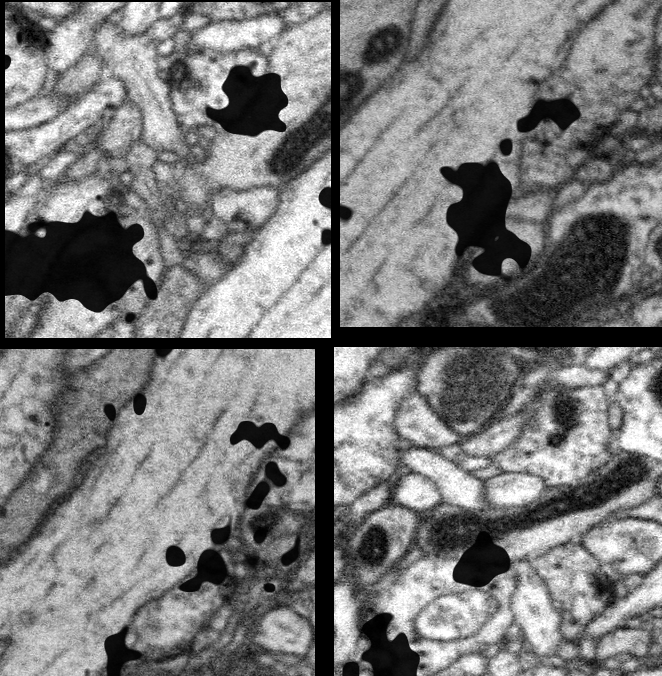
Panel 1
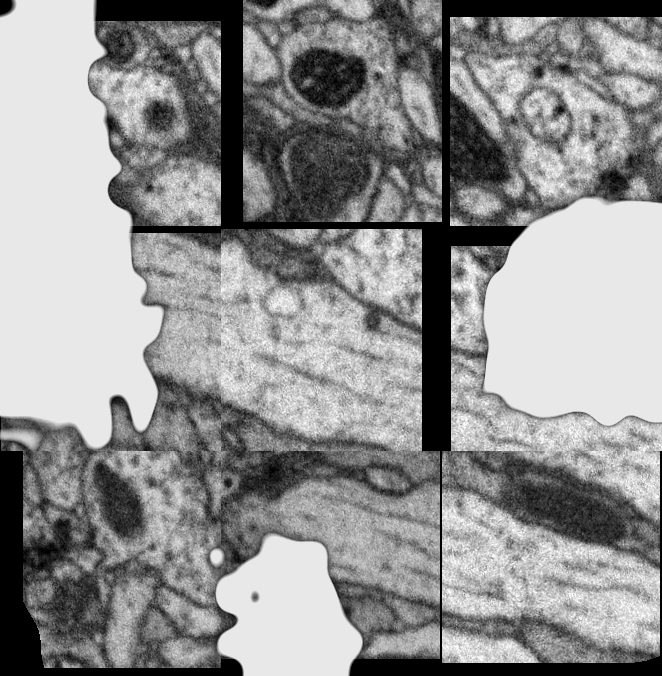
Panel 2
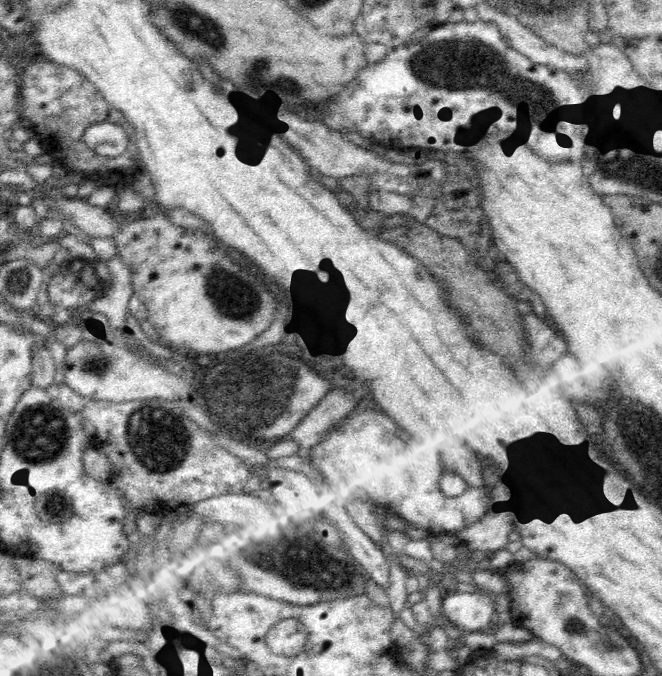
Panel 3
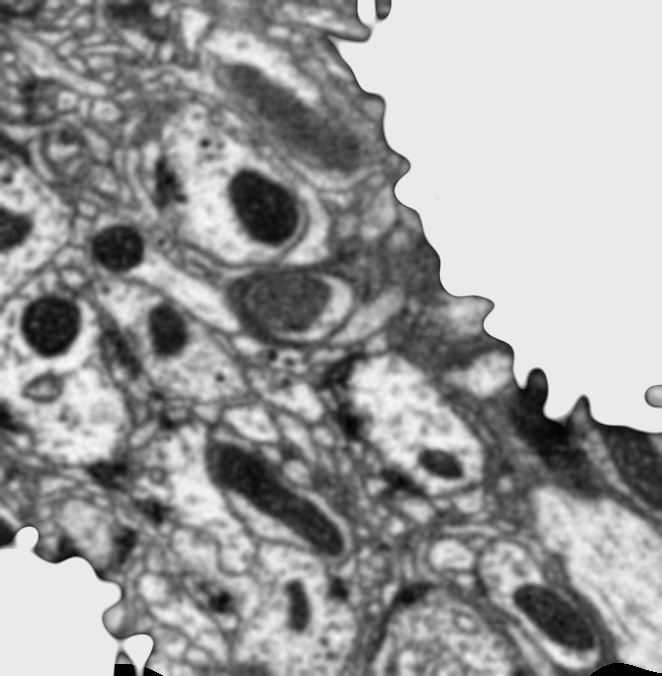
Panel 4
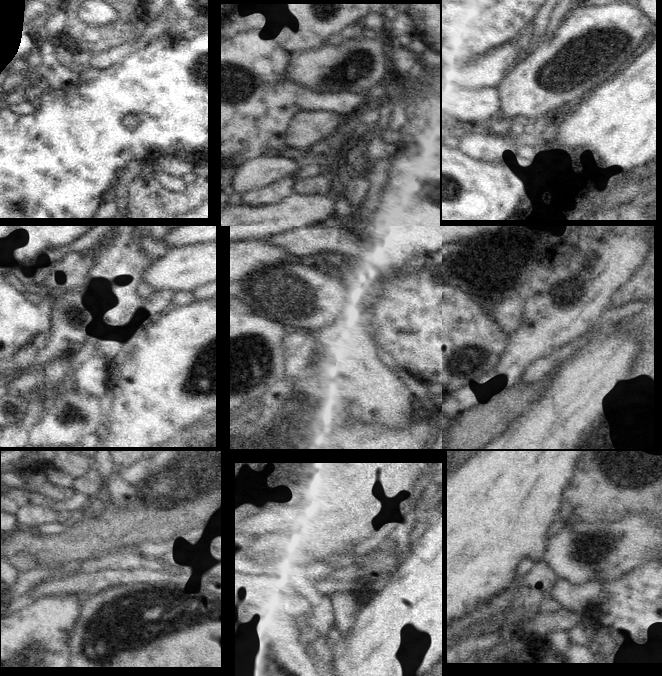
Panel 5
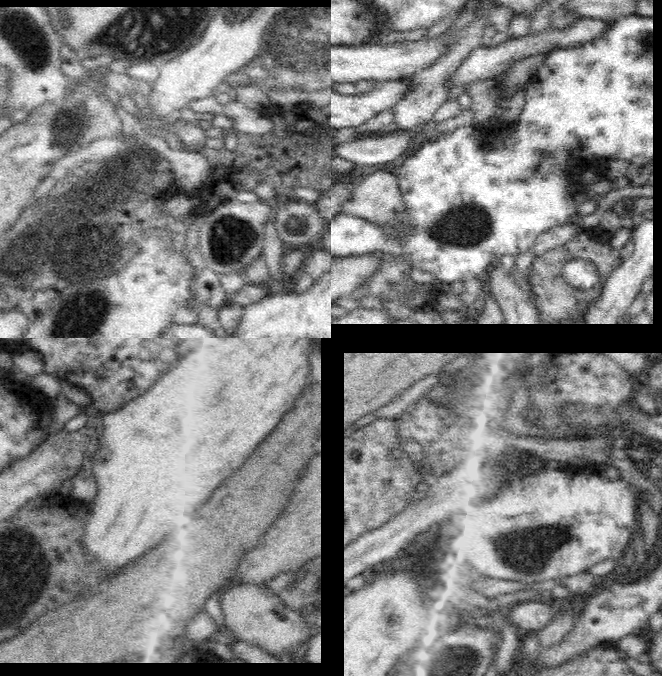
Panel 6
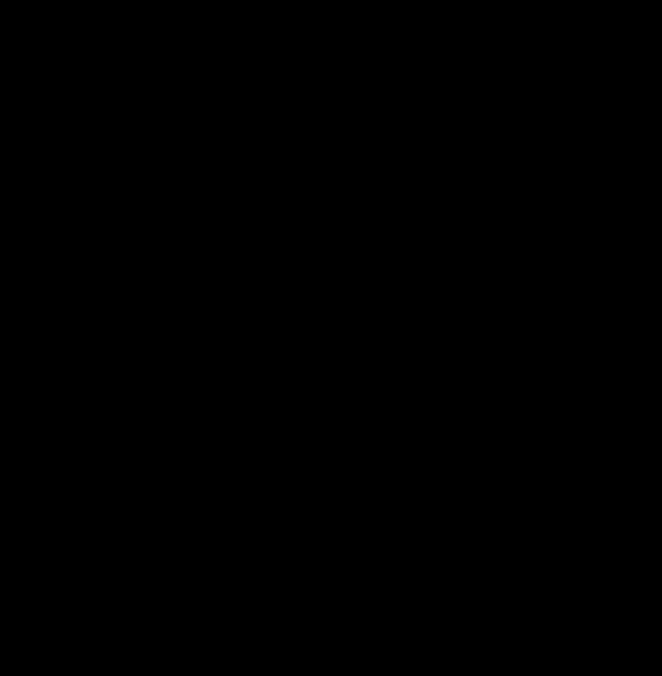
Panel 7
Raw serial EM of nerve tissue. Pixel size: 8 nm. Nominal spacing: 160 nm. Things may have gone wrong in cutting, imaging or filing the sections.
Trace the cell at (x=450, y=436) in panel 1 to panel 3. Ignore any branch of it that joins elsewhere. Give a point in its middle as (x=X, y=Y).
(x=335, y=405)

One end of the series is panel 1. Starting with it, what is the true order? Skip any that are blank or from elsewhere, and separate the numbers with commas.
1, 2, 3, 4, 5, 6

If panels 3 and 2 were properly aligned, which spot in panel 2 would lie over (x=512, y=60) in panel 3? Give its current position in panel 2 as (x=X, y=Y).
(x=143, y=565)

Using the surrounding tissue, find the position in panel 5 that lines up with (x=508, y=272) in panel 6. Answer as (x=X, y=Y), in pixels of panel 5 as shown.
(x=171, y=21)

